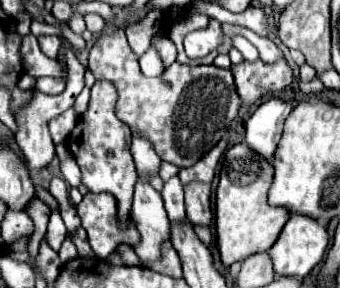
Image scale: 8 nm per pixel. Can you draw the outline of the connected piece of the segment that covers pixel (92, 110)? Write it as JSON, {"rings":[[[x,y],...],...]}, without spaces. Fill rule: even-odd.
{"rings":[[[96,81],[90,95],[88,111],[78,119],[74,131],[68,137],[68,149],[76,157],[76,163],[82,171],[82,185],[88,187],[90,193],[110,193],[118,203],[118,227],[124,229],[128,223],[132,193],[136,185],[136,169],[134,159],[130,157],[130,141],[132,133],[128,125],[114,115],[116,89],[108,81]]]}

